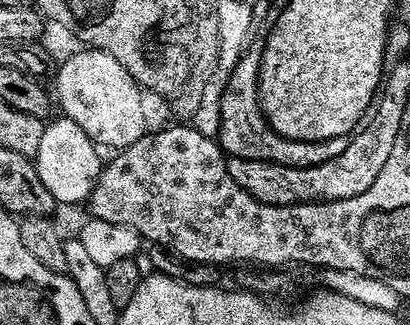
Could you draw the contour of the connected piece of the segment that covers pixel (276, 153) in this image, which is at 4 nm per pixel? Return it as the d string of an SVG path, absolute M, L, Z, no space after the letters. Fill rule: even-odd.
M254 38L241 55L236 67L228 74L229 83L219 101L221 119L217 140L222 151L228 156L240 159L256 159L274 162L277 166L309 168L329 161L332 155L325 155L325 139L287 139L268 129L265 117L260 111L257 94L258 73L261 69L262 53L265 48L264 38Z

